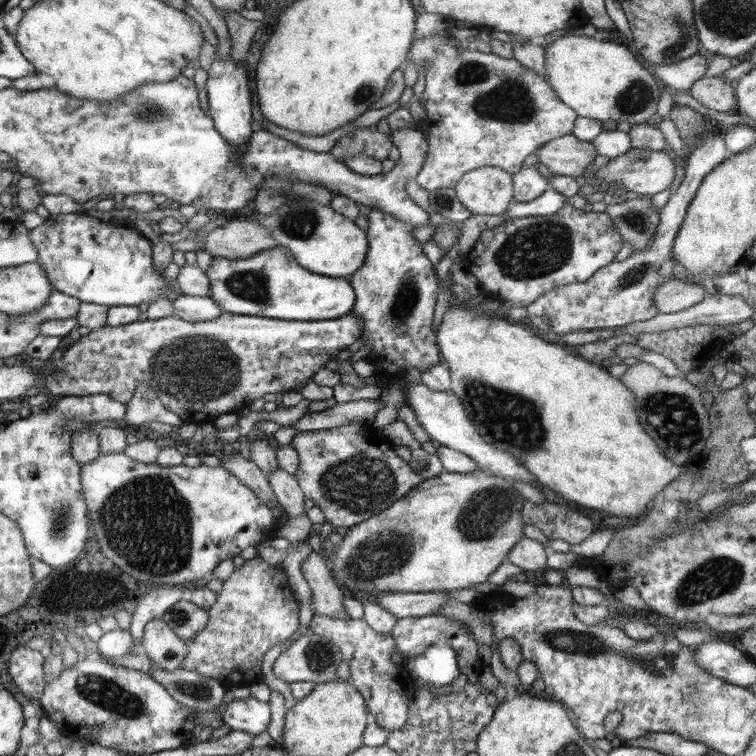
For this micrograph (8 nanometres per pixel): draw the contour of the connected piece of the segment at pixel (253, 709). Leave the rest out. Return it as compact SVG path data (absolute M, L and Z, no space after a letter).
M236 698L226 704L223 720L231 730L257 736L268 730L271 709L268 702L260 702L256 698Z

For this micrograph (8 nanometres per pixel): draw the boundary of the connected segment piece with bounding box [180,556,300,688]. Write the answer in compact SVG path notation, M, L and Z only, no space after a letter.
M258 556L245 560L223 582L217 601L207 610L209 622L204 630L185 641L188 654L180 667L215 678L226 688L260 681L266 651L298 630L298 608L300 604L281 565L272 565Z

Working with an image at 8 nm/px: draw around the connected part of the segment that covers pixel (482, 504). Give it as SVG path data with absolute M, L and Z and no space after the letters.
M476 469L474 472L460 474L457 472L442 471L437 476L422 481L418 486L414 487L408 495L398 500L392 507L386 508L385 511L379 512L370 519L360 524L348 528L343 532L343 541L338 543L331 549L328 567L336 579L336 582L342 586L346 585L350 591L363 590L366 592L387 593L387 592L432 592L432 591L451 591L462 588L470 588L480 582L486 582L486 578L502 564L502 560L509 556L509 552L517 546L519 540L522 539L522 528L524 528L524 518L522 512L525 505L525 499L516 490L515 484L506 479L490 475L483 470Z

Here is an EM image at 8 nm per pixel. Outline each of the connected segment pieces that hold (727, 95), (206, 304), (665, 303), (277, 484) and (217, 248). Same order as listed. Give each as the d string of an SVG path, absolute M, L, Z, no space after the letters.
M704 76L689 88L689 94L709 110L735 112L737 108L735 87L721 77Z
M176 295L172 299L172 306L173 316L187 321L214 320L224 313L214 300L196 296Z
M675 278L666 279L654 292L654 306L660 313L677 313L705 300L707 291L699 284L690 284Z
M277 468L267 475L267 479L278 498L278 503L290 517L294 518L306 512L306 508L304 508L305 494L295 475Z
M225 218L223 226L204 236L203 247L213 258L239 260L278 247L278 240L258 221Z

